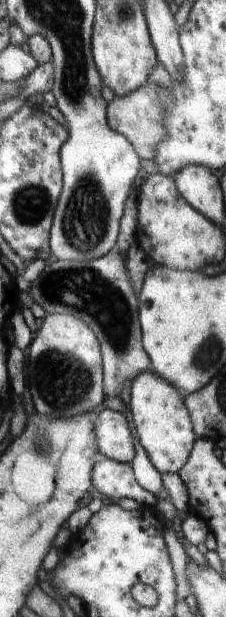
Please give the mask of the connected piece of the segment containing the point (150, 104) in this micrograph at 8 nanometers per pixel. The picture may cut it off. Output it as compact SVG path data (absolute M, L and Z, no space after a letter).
M146 82L127 95L115 96L106 107L109 127L124 135L141 159L152 161L153 157L155 157L157 143L161 143L165 139L165 135L167 135L165 123L163 123L165 111L161 107L161 99L157 97L157 89L159 88L160 85Z

